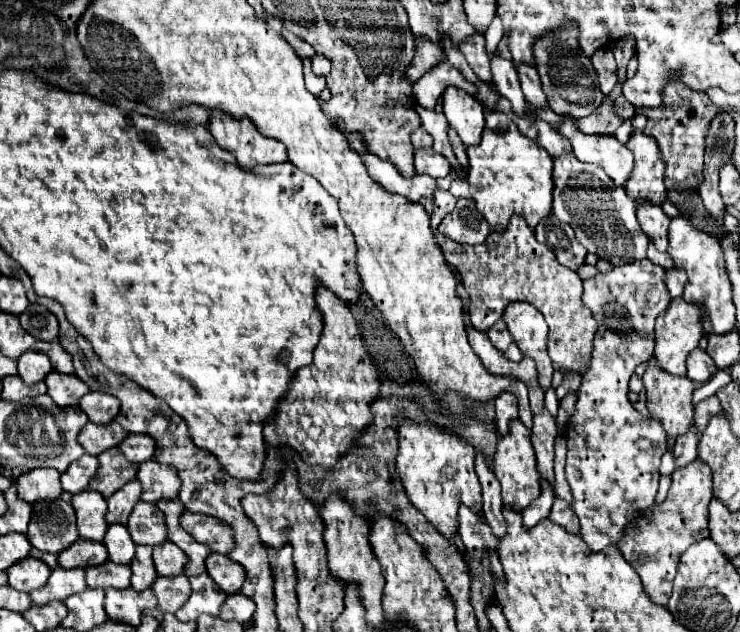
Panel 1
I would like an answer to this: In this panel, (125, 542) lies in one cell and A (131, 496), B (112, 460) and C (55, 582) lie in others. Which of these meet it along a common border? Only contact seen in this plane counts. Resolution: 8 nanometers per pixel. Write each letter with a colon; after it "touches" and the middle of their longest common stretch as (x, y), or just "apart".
A: touches (117, 523)
B: apart
C: apart

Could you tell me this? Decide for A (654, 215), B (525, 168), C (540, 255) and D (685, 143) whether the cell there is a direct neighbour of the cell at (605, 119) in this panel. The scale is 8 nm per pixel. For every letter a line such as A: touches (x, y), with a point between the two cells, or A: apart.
A: apart
B: apart
C: apart
D: apart

